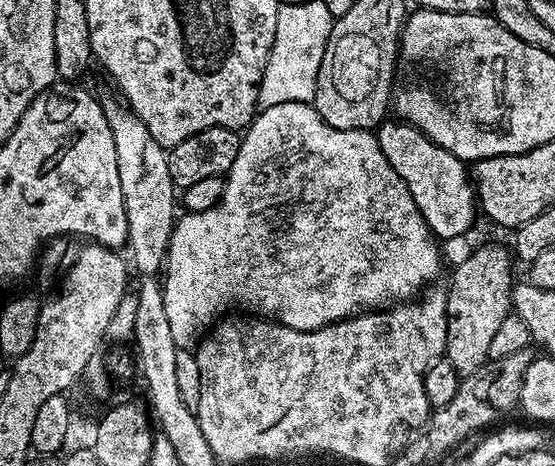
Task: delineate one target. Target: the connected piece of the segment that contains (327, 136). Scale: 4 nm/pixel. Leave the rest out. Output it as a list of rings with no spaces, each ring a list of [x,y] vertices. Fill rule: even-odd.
[[[307,102],[265,106],[243,131],[238,156],[230,171],[230,197],[221,198],[218,205],[206,212],[184,212],[177,217],[170,236],[166,273],[162,278],[166,320],[170,320],[174,344],[181,350],[192,350],[199,346],[201,338],[229,312],[247,312],[295,330],[317,330],[340,322],[343,318],[351,318],[353,314],[363,314],[415,299],[421,291],[437,281],[440,250],[436,245],[437,239],[418,212],[418,204],[414,204],[414,196],[410,196],[410,188],[406,188],[402,176],[398,176],[398,172],[390,168],[390,160],[382,156],[382,148],[373,131],[330,128],[330,124],[322,120],[315,105]]]

